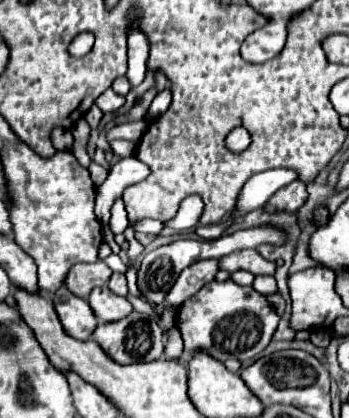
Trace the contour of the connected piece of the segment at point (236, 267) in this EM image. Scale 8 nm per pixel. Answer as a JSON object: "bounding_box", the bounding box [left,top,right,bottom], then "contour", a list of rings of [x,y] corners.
{"bounding_box":[222,249,276,275],"contour":[[[244,249],[244,251],[234,251],[230,257],[222,259],[222,269],[234,273],[234,271],[250,271],[254,275],[274,275],[276,263],[266,261],[256,249]]]}

